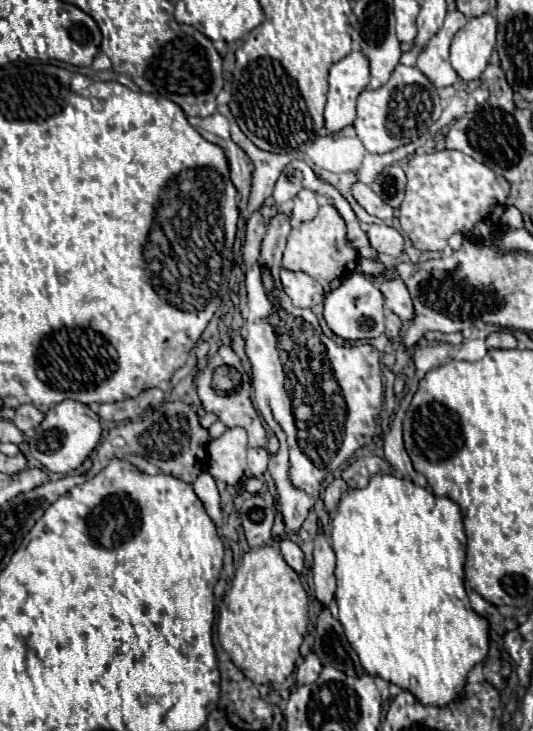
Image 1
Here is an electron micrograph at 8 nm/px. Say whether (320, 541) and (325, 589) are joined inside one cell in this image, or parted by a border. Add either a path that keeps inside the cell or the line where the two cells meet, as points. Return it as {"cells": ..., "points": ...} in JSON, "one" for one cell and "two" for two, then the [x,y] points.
{"cells":"one","points":[[327,556]]}

